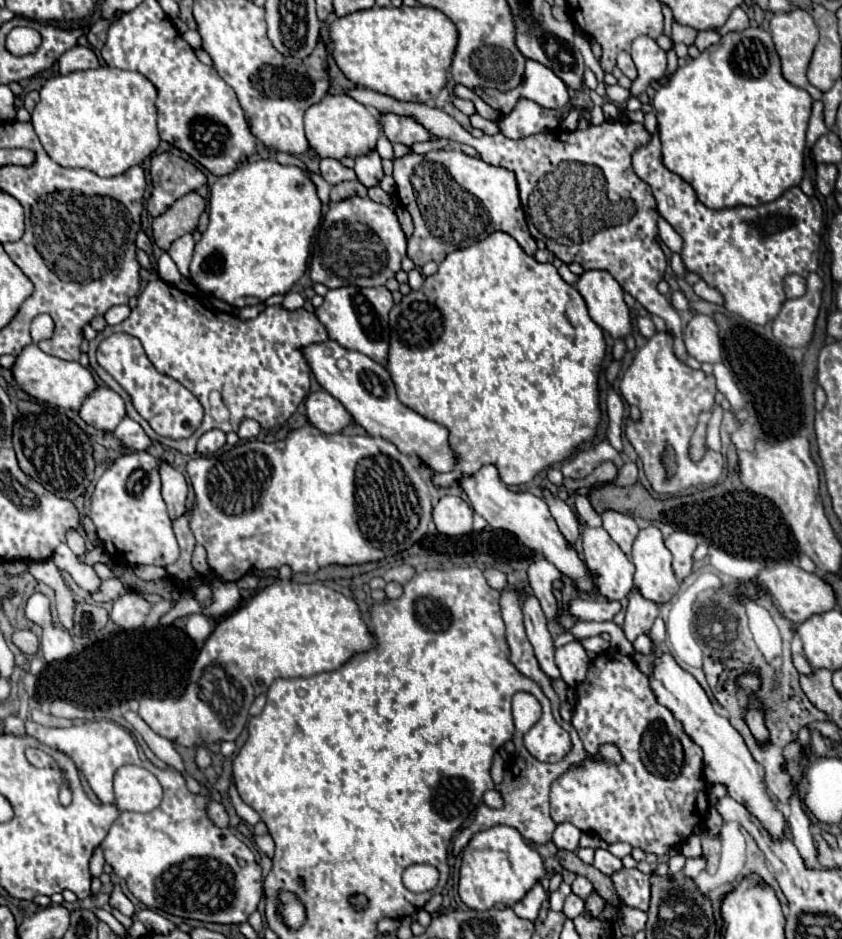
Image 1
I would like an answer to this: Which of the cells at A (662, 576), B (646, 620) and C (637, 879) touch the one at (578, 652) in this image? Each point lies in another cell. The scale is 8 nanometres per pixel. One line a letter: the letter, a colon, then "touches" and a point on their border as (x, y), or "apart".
A: apart
B: apart
C: apart

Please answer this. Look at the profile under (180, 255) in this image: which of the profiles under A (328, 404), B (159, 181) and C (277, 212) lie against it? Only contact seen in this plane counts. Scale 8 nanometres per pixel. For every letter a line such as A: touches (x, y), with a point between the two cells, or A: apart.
A: apart
B: apart
C: touches (190, 262)

